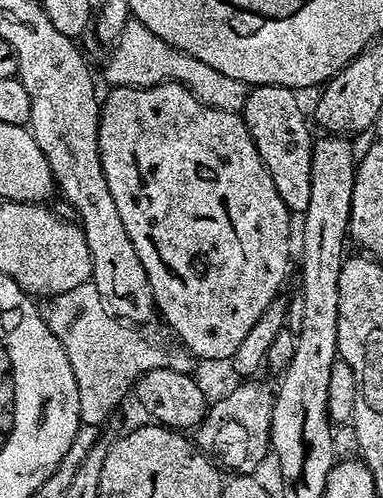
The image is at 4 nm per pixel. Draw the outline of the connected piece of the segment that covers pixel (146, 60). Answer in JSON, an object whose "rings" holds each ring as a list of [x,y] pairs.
{"rings":[[[127,20],[126,28],[118,36],[113,48],[114,53],[106,64],[107,85],[150,88],[154,84],[173,82],[183,84],[200,102],[213,108],[241,113],[246,104],[248,88],[242,81],[228,78],[228,74],[220,74],[220,70],[176,50],[171,44],[152,34],[139,20]]]}

